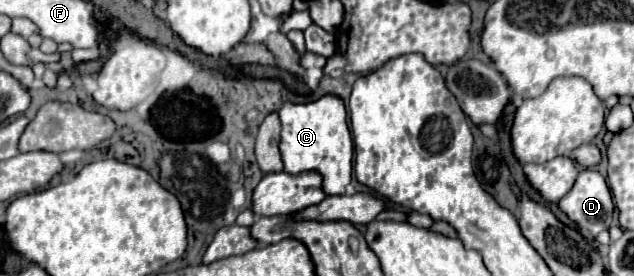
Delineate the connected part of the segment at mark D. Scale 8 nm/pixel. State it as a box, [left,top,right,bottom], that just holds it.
[558,169,614,235]

